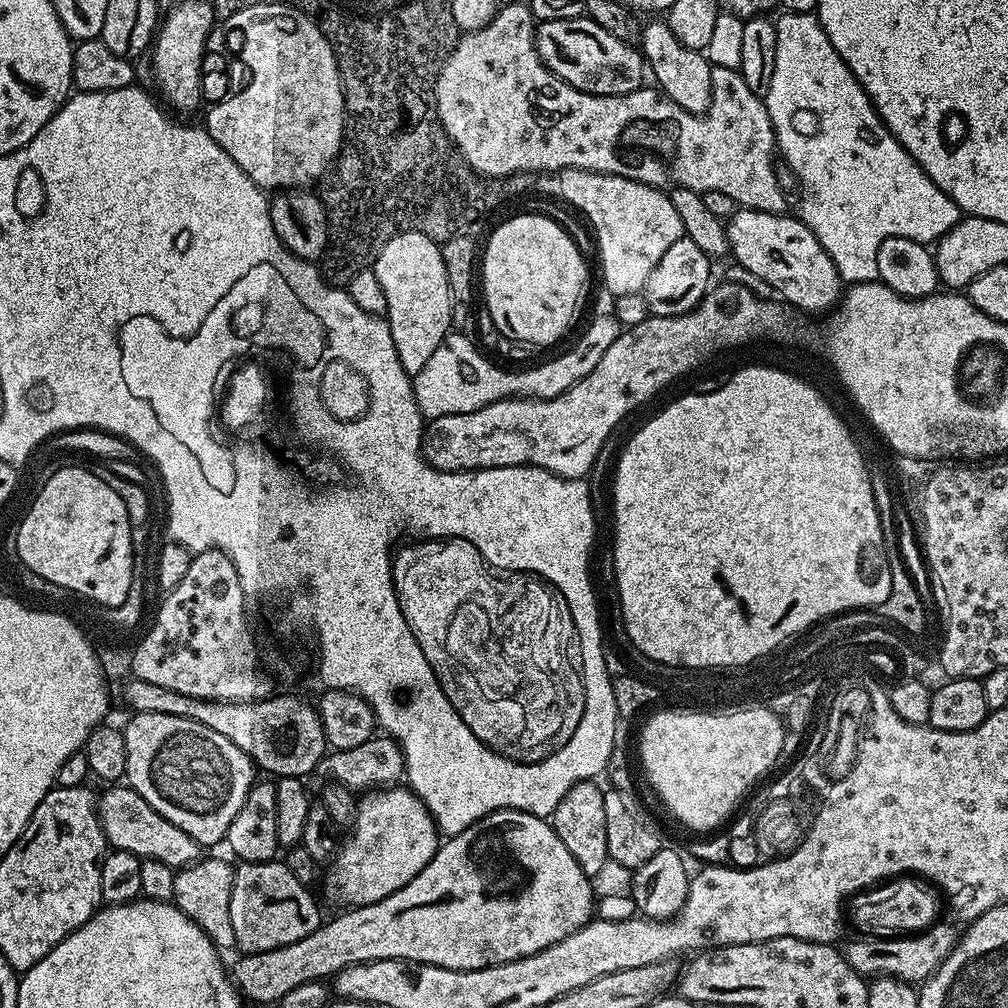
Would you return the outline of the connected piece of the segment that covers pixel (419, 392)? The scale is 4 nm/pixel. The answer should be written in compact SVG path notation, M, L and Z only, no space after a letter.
M611 314L596 316L592 325L580 336L580 341L569 352L540 364L537 368L524 368L521 372L507 372L496 364L491 364L470 341L467 335L450 334L434 350L426 366L418 370L412 382L414 398L420 407L420 413L428 420L446 414L466 414L482 406L490 406L499 400L509 398L531 398L533 400L553 400L558 394L570 390L576 382L598 366L598 358L610 350L610 342L620 335L622 326Z

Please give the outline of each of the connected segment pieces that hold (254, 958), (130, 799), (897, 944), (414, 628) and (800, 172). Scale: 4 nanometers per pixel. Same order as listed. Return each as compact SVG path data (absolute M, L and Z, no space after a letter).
M508 810L508 820L520 820L520 824L516 824L516 828L508 828L508 832L500 832L500 840L496 840L496 848L492 848L492 852L504 852L504 860L508 860L508 856L512 856L512 860L508 860L508 868L516 868L516 860L520 860L520 864L524 864L524 892L520 892L520 900L516 900L516 872L504 872L504 880L500 880L500 884L493 886L492 868L504 868L504 864L492 864L492 860L488 860L488 864L472 864L472 860L468 860L468 844L472 844L472 831L468 829L468 836L464 836L460 832L457 836L447 837L434 854L434 858L430 858L427 866L414 879L406 882L406 886L402 886L402 890L394 890L394 894L373 904L361 904L341 911L344 912L341 916L334 917L329 924L328 921L321 923L320 927L314 930L314 934L306 934L306 938L302 938L290 946L278 946L274 950L266 950L265 952L246 952L237 955L237 960L230 964L231 982L235 985L236 991L245 1001L253 1000L256 1004L275 1005L286 994L290 994L290 990L294 990L294 986L302 986L311 980L323 981L325 978L341 972L343 968L349 968L352 964L361 964L367 960L413 960L419 964L433 964L450 970L478 970L486 968L490 964L501 964L530 954L538 954L538 950L546 950L546 946L554 946L554 942L562 942L562 938L574 934L582 925L593 919L593 881L583 872L581 866L578 866L574 856L567 850L565 843L555 833L551 823L545 817L536 816L533 820L528 820L528 812Z
M108 786L98 796L98 811L100 813L100 825L104 831L109 845L115 850L126 850L130 854L140 857L141 860L157 860L166 862L174 870L184 868L187 864L193 864L201 859L201 845L186 834L186 830L178 830L174 822L162 818L142 794L127 786Z
M936 922L927 931L919 934L901 935L899 938L856 939L858 940L849 948L843 949L843 954L846 962L860 976L865 978L892 976L895 980L905 982L923 982L933 976L940 963L952 953L952 948L958 939L958 932L948 924Z
M457 536L447 538L424 538L420 544L408 544L405 548L395 549L392 556L392 585L396 591L396 601L406 618L406 626L414 634L418 646L422 646L422 654L426 654L426 662L434 670L434 674L440 679L442 690L446 698L454 706L454 710L470 726L470 730L480 739L486 747L492 749L507 760L517 760L520 764L536 764L554 754L562 746L566 746L568 736L562 734L556 736L564 728L564 723L569 733L578 730L578 722L582 722L582 710L584 709L584 683L580 681L580 673L577 665L568 657L568 643L573 643L574 629L572 627L572 615L568 604L560 593L551 584L532 574L522 572L502 572L499 568L493 568L486 562L486 558L470 542L466 542Z
M784 12L780 14L780 17L775 17L774 23L778 34L778 50L774 54L774 78L770 78L766 103L770 122L774 126L776 147L783 163L784 160L788 163L787 171L795 179L797 176L808 187L808 193L805 194L804 201L800 204L798 219L809 228L814 234L814 238L818 238L822 250L826 250L826 254L830 254L840 277L848 282L859 281L863 277L860 275L863 274L864 268L871 269L875 265L878 246L891 236L910 238L925 246L935 245L937 240L942 239L962 219L960 207L941 188L934 186L934 182L928 177L926 170L922 170L922 166L918 166L916 159L904 149L898 142L898 138L894 138L894 134L884 125L882 118L872 105L872 99L868 97L866 90L858 82L858 78L854 78L850 66L846 66L846 62L842 62L838 50L834 50L834 46L830 46L830 38L826 38L826 30L820 25L819 19L815 15L806 12Z

